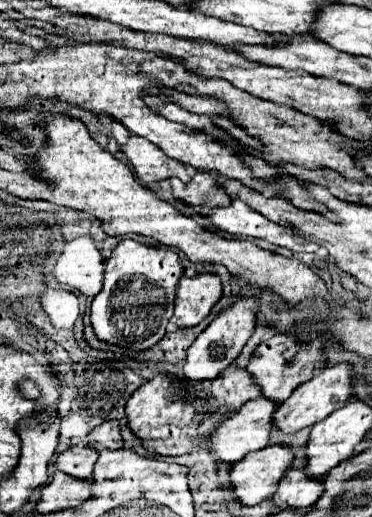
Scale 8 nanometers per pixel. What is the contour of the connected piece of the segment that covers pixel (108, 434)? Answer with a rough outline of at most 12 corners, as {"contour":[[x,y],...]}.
{"contour":[[105,421],[89,433],[97,451],[123,447],[119,421]]}

